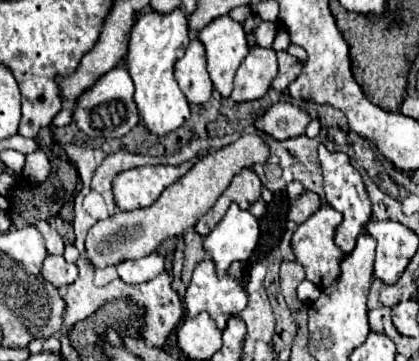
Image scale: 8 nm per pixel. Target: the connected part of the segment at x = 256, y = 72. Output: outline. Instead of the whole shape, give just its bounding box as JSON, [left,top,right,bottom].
[230,46,278,102]

